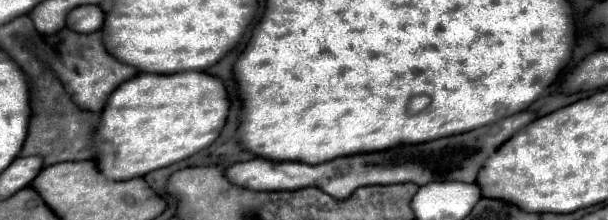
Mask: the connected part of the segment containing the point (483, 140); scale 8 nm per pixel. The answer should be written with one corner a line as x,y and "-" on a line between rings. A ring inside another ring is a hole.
520,113
508,119
500,119
500,123
492,123
488,127
480,127
476,131
468,131
462,135
452,135
436,141
428,141
422,145
400,145
388,151
378,153
362,153
350,157
338,157
330,163
306,165
306,163
272,163
268,159
250,159
244,163
236,163
226,169
228,181
238,187
252,191
292,191
300,187
320,187
330,197
342,201
352,195
356,187
362,185
394,185
394,183
416,183
424,185
430,181
464,181
474,183
476,171
480,171
484,159
496,151
504,141
508,141
516,131
526,127
534,119
534,113

